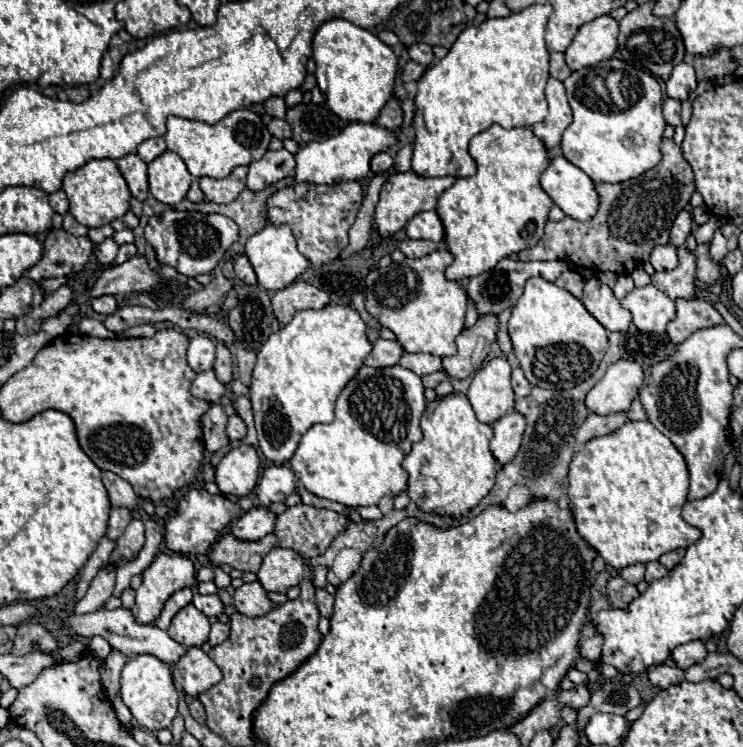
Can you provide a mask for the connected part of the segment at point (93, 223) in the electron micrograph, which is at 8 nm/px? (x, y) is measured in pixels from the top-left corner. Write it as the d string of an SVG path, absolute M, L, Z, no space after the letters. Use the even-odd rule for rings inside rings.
M92 159L84 167L66 173L62 189L70 201L70 213L76 217L78 223L86 227L100 227L110 223L112 219L124 217L130 209L130 189L116 165L114 159Z

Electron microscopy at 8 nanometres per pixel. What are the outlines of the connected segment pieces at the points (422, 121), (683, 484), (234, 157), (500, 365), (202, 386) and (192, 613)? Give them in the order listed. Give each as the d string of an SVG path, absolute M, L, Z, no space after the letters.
M530 5L508 17L492 17L480 25L468 25L446 57L428 69L418 81L416 93L416 141L412 171L422 177L470 177L476 161L468 151L474 135L498 123L504 129L540 123L546 113L544 87L550 77L544 33L552 5Z
M628 421L616 433L590 439L576 451L568 471L568 497L574 511L578 533L600 553L614 569L624 569L634 563L650 563L660 555L686 549L700 539L700 529L686 523L680 515L688 495L688 467L674 443L662 435L650 421Z
M236 109L214 125L172 115L172 117L168 117L168 133L164 135L164 139L166 139L168 149L182 157L182 161L186 163L192 177L208 175L214 179L224 179L230 175L230 171L234 167L248 165L248 163L264 157L272 135L254 111Z
M506 357L490 359L476 371L466 393L476 417L494 423L514 409L514 391L510 385L510 363Z
M202 371L192 383L192 395L206 399L210 403L218 403L220 397L226 393L226 387L216 379L214 371Z
M188 603L184 609L180 609L170 627L168 627L168 635L182 643L184 647L200 647L210 633L210 621L208 617L198 611L192 603Z

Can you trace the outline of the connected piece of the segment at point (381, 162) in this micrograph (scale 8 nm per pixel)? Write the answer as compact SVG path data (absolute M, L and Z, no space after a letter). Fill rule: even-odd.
M378 153L378 155L372 157L370 165L372 165L372 171L374 171L374 173L386 173L386 171L392 169L394 159L392 159L388 153Z

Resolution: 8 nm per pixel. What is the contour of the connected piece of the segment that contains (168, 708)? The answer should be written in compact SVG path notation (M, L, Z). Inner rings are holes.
M136 655L124 665L120 685L120 697L140 727L148 731L160 731L172 725L172 719L178 713L178 691L172 683L172 673L166 663L154 655Z

